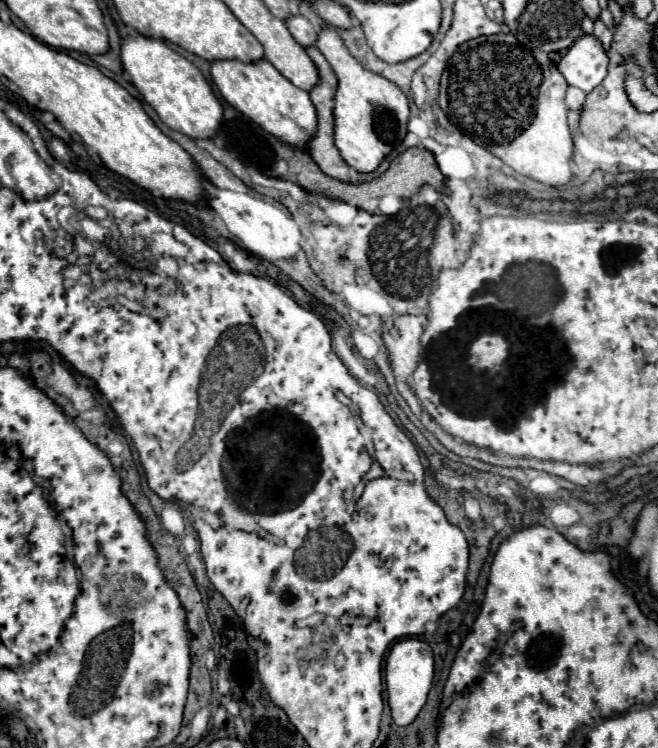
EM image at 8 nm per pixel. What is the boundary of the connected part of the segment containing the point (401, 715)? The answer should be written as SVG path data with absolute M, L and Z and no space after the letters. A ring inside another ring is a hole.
M404 638L398 640L386 658L386 690L388 690L388 702L392 710L392 720L398 726L408 726L414 722L422 706L426 704L428 690L432 686L434 678L434 658L432 650L426 642L418 638Z

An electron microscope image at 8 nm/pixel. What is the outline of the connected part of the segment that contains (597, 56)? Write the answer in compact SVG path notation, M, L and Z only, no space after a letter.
M582 36L572 44L572 48L566 50L558 70L570 86L592 92L606 76L608 52L602 50L594 36Z

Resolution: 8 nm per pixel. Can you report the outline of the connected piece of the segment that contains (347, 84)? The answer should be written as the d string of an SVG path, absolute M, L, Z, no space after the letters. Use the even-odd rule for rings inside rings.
M324 28L318 34L318 50L326 56L338 76L334 106L334 138L342 158L362 174L374 172L380 162L398 146L408 132L408 98L390 80L366 70L346 48L336 30Z

